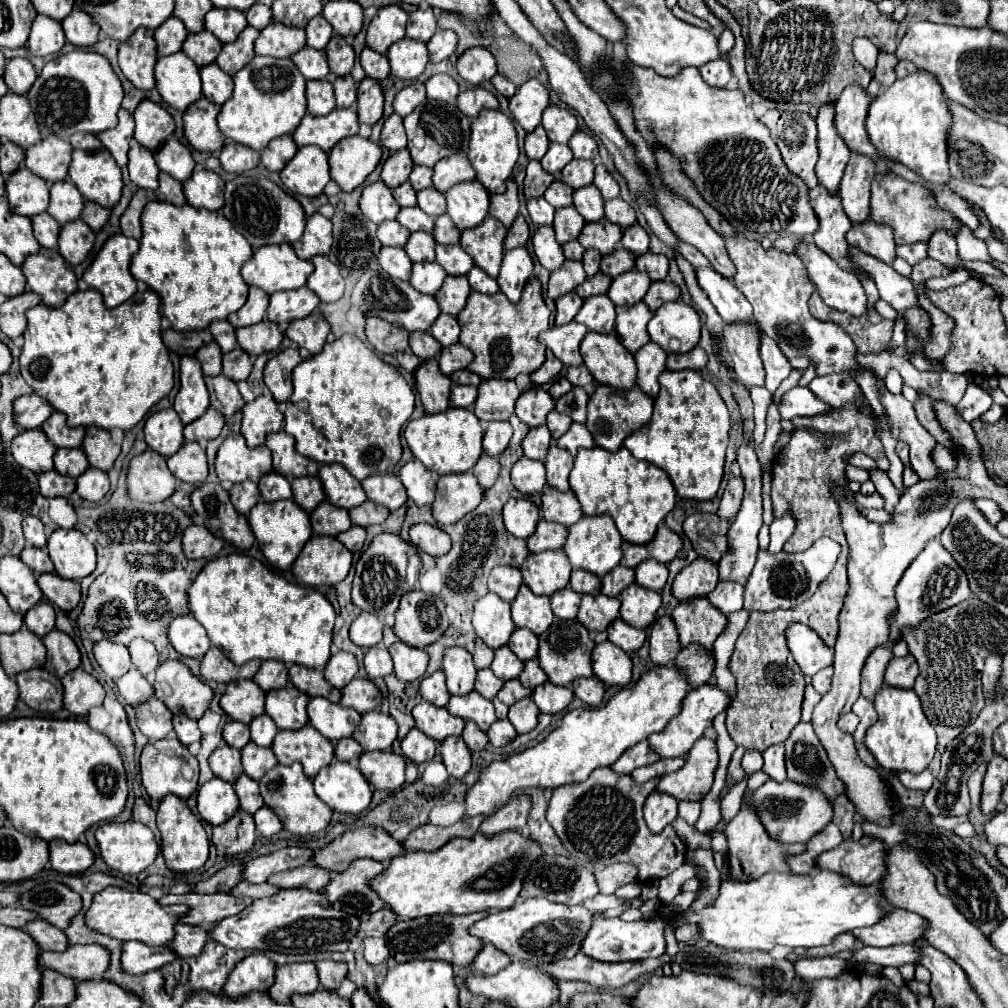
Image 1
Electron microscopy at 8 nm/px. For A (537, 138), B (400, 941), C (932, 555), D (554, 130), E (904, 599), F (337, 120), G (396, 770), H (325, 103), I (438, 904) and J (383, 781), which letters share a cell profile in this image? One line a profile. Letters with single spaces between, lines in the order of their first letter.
A
B
C E
D
F
G J
H
I

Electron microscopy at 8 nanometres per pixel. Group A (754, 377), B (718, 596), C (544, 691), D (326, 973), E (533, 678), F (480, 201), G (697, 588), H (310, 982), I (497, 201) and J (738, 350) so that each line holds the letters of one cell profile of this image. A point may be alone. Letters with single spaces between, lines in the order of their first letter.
A J
B
C
D
E
F
G
H
I

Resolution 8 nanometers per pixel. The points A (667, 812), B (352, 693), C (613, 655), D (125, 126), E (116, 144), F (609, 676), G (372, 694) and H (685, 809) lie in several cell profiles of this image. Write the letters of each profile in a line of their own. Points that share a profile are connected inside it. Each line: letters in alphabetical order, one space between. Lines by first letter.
A
B G
C F
D E
H

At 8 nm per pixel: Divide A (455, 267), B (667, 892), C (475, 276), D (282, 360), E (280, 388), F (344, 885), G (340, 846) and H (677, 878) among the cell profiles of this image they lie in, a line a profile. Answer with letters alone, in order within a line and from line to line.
A
B H
C
D E
F
G

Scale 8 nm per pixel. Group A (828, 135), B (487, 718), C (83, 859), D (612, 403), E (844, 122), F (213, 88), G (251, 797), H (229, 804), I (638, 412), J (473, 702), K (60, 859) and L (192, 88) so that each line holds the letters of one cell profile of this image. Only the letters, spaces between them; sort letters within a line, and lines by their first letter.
A
B J
C K
D I
E
F
G
H
L

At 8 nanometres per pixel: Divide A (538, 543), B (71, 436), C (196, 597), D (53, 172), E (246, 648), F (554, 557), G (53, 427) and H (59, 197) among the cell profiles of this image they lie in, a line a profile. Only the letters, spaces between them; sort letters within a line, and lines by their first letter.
A
B G
C E
D
F
H

